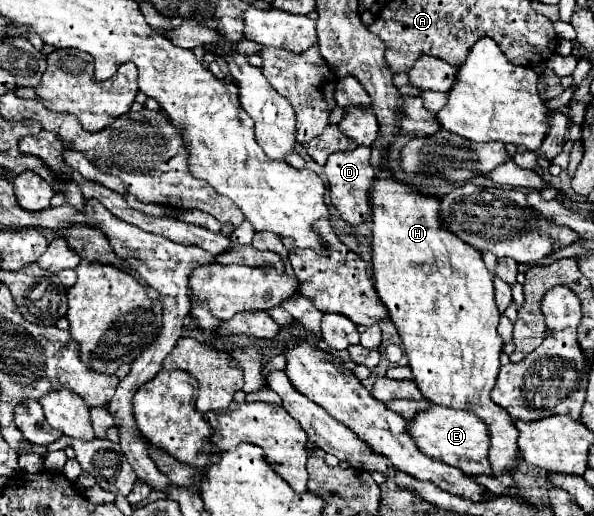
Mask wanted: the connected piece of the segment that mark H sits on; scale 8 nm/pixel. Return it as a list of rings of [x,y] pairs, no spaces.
[[[382,173],[380,175],[380,181],[376,181],[370,189],[370,205],[372,205],[372,251],[374,251],[374,257],[372,257],[372,263],[374,263],[374,277],[376,277],[376,293],[380,297],[380,301],[384,303],[384,307],[388,309],[388,315],[390,319],[394,321],[400,337],[402,337],[402,343],[404,343],[404,351],[408,355],[408,365],[412,369],[412,375],[414,375],[414,381],[418,385],[418,389],[422,391],[422,395],[436,403],[436,405],[444,405],[444,407],[452,407],[452,409],[464,409],[464,411],[470,411],[474,413],[476,417],[480,417],[488,431],[490,431],[490,451],[488,451],[488,461],[490,461],[490,467],[492,467],[492,473],[494,477],[500,477],[504,473],[512,473],[516,469],[516,459],[518,459],[518,445],[516,445],[516,439],[518,439],[518,429],[512,421],[512,417],[508,415],[508,411],[504,411],[504,407],[496,407],[496,403],[492,403],[492,397],[490,397],[490,391],[494,387],[494,381],[498,377],[498,369],[500,369],[500,351],[502,351],[502,339],[500,335],[496,333],[496,327],[498,327],[498,319],[500,319],[500,313],[496,309],[496,303],[494,303],[494,287],[492,287],[492,273],[486,269],[484,261],[482,261],[482,253],[474,247],[470,247],[468,243],[464,243],[462,239],[458,239],[456,235],[452,235],[438,219],[438,199],[434,197],[424,197],[424,195],[418,195],[414,193],[412,189],[408,189],[406,185],[402,183],[396,183],[388,173]]]

